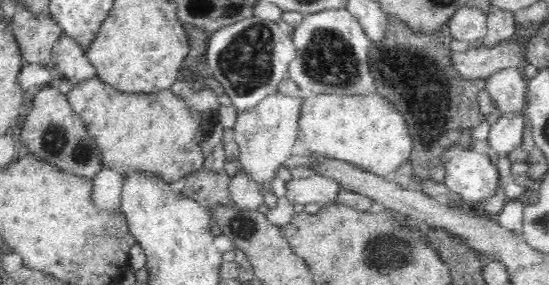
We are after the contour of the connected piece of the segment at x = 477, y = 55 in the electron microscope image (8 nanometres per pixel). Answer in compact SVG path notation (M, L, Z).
M517 29L517 34L499 44L453 52L453 66L469 80L489 78L494 72L519 67L525 61L526 44L532 31Z

